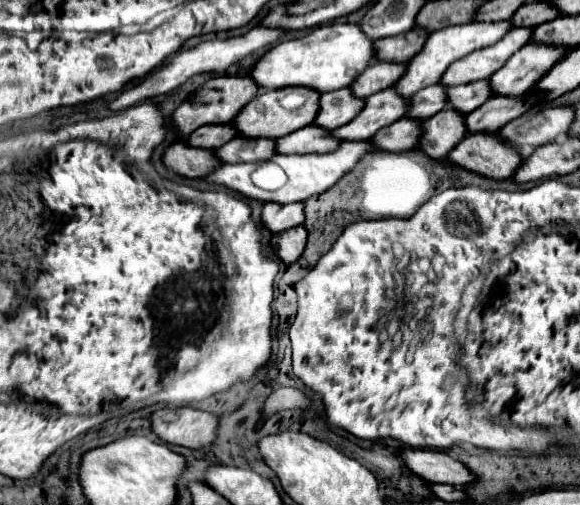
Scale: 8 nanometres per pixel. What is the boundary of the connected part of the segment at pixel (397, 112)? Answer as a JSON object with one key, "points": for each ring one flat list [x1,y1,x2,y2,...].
{"points":[[393,88,381,90,369,96,361,114,355,116,349,124,337,128,333,136,339,136,341,140,369,140,377,130,407,116,409,106,411,100,403,98]]}

